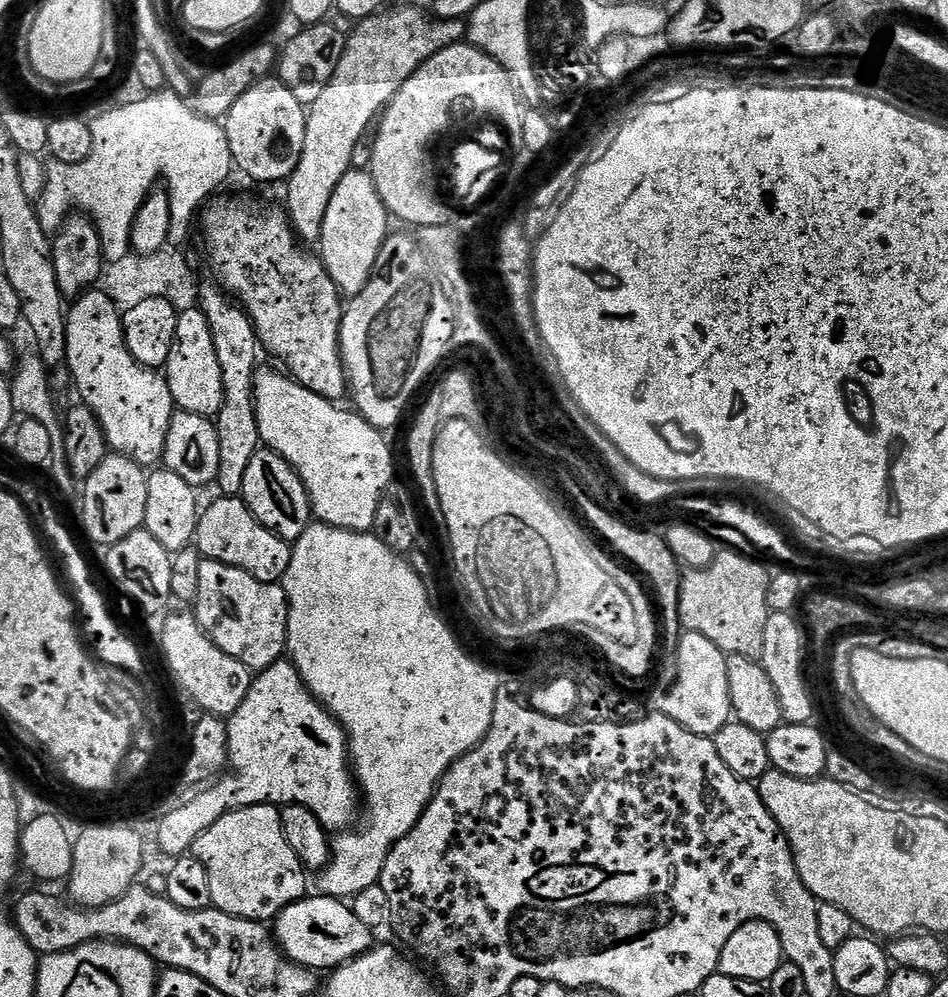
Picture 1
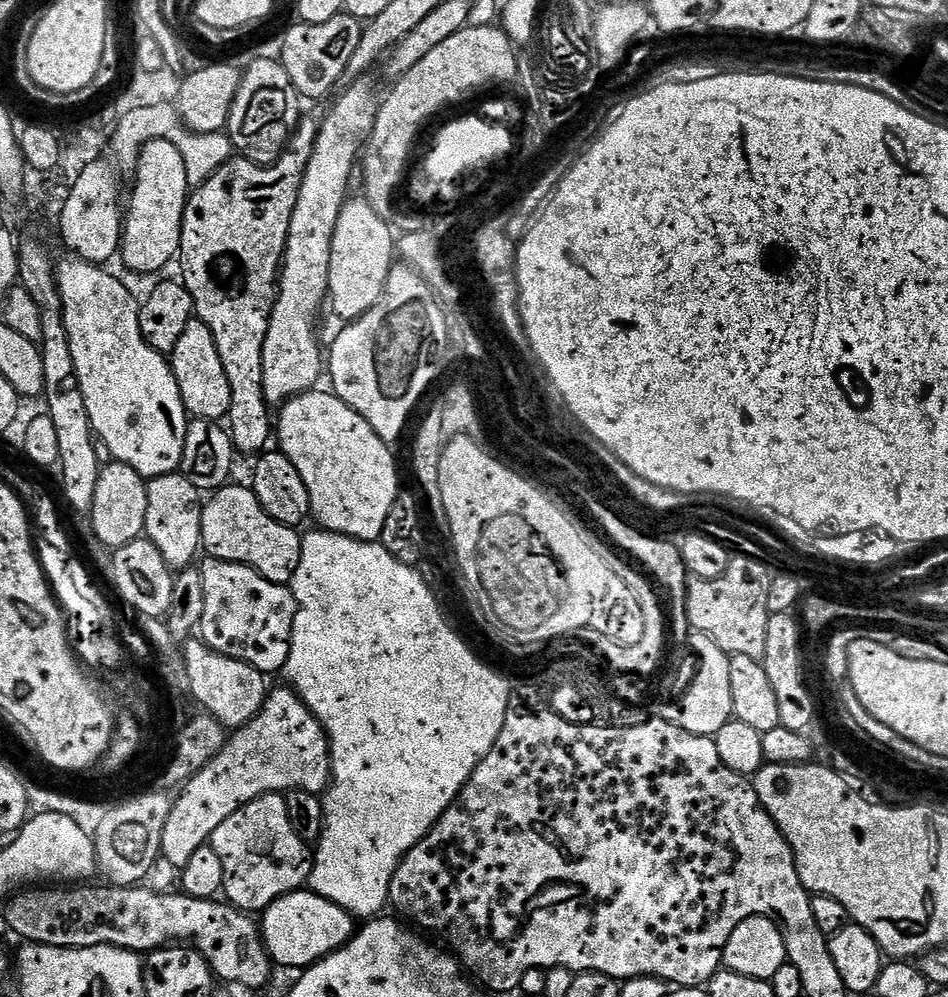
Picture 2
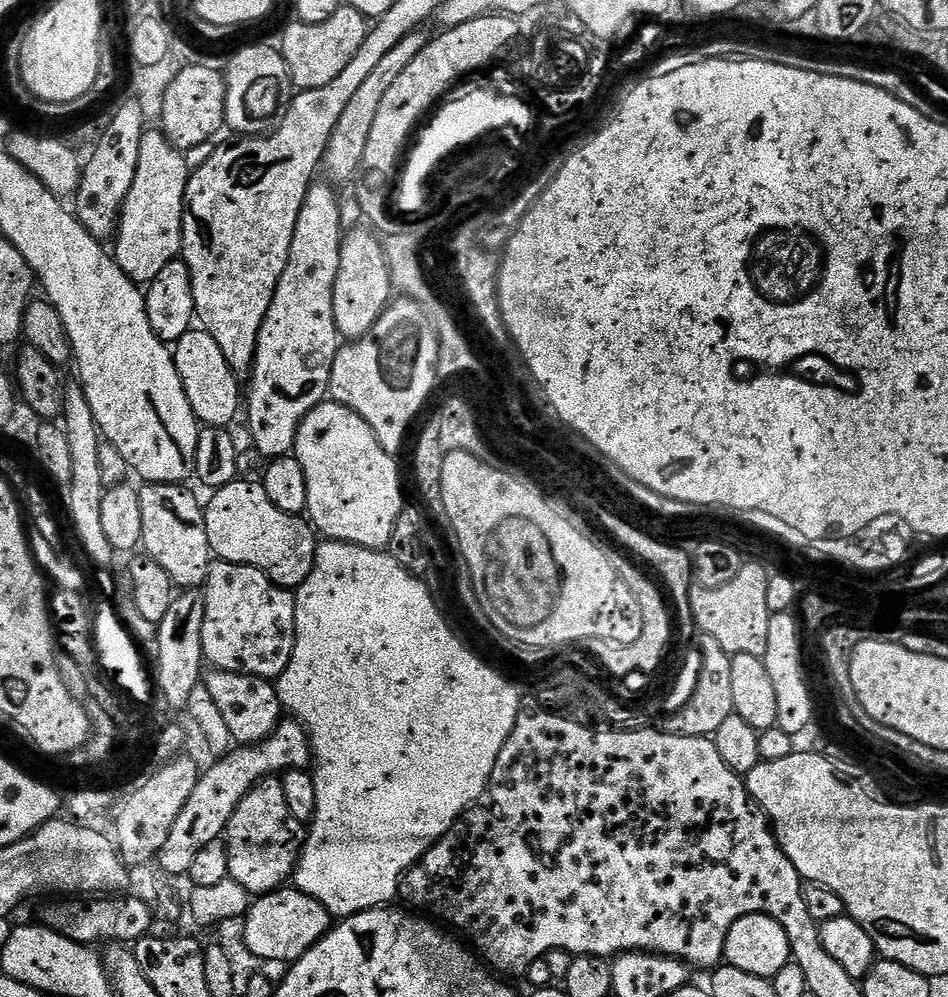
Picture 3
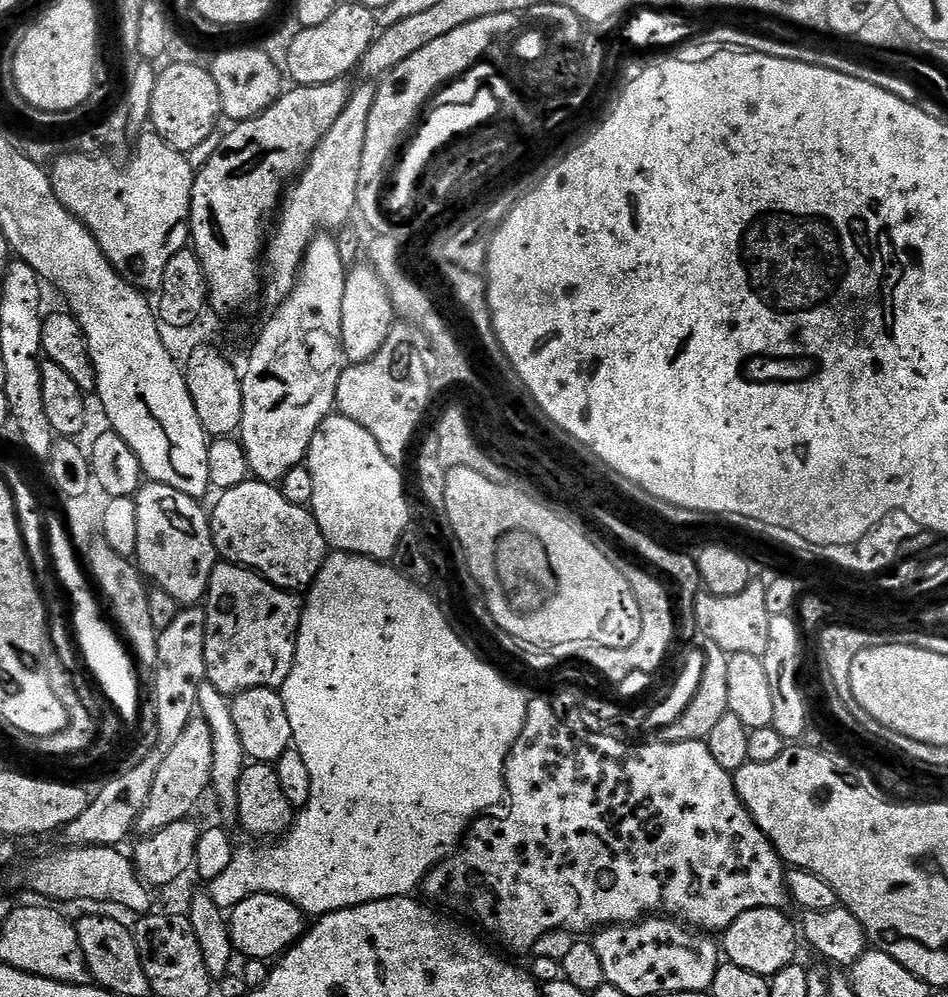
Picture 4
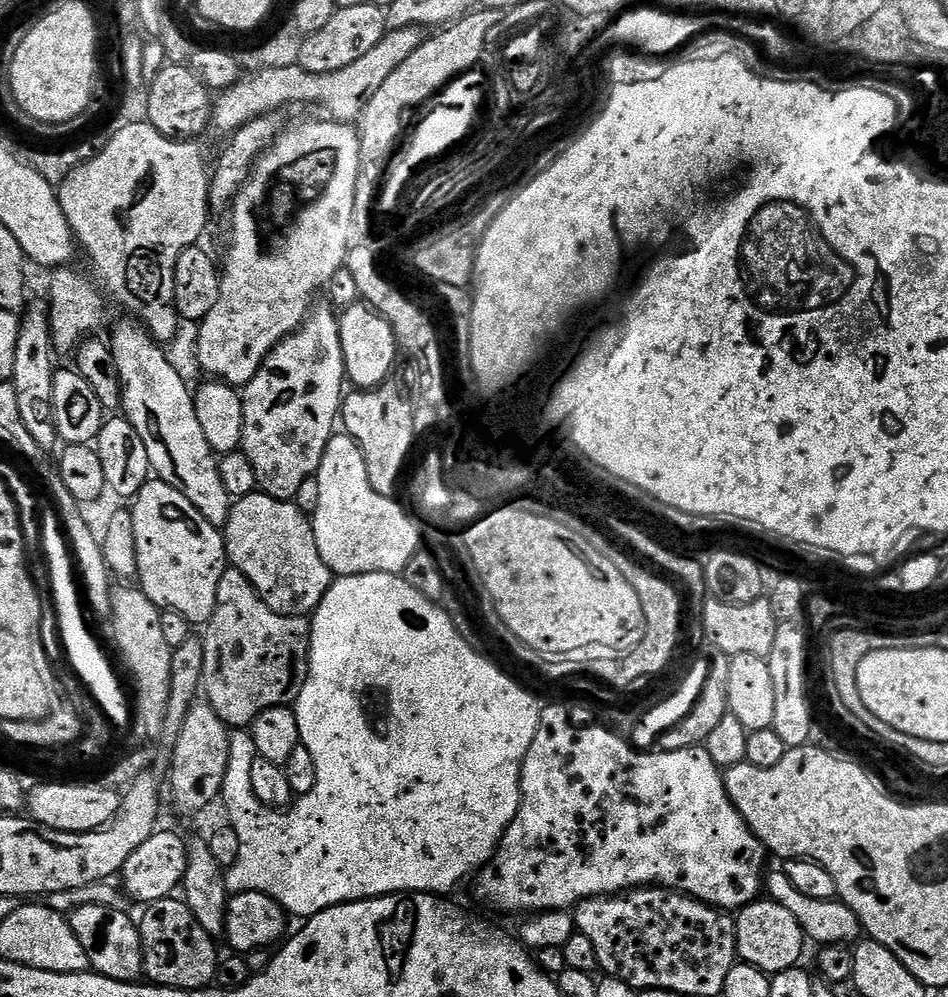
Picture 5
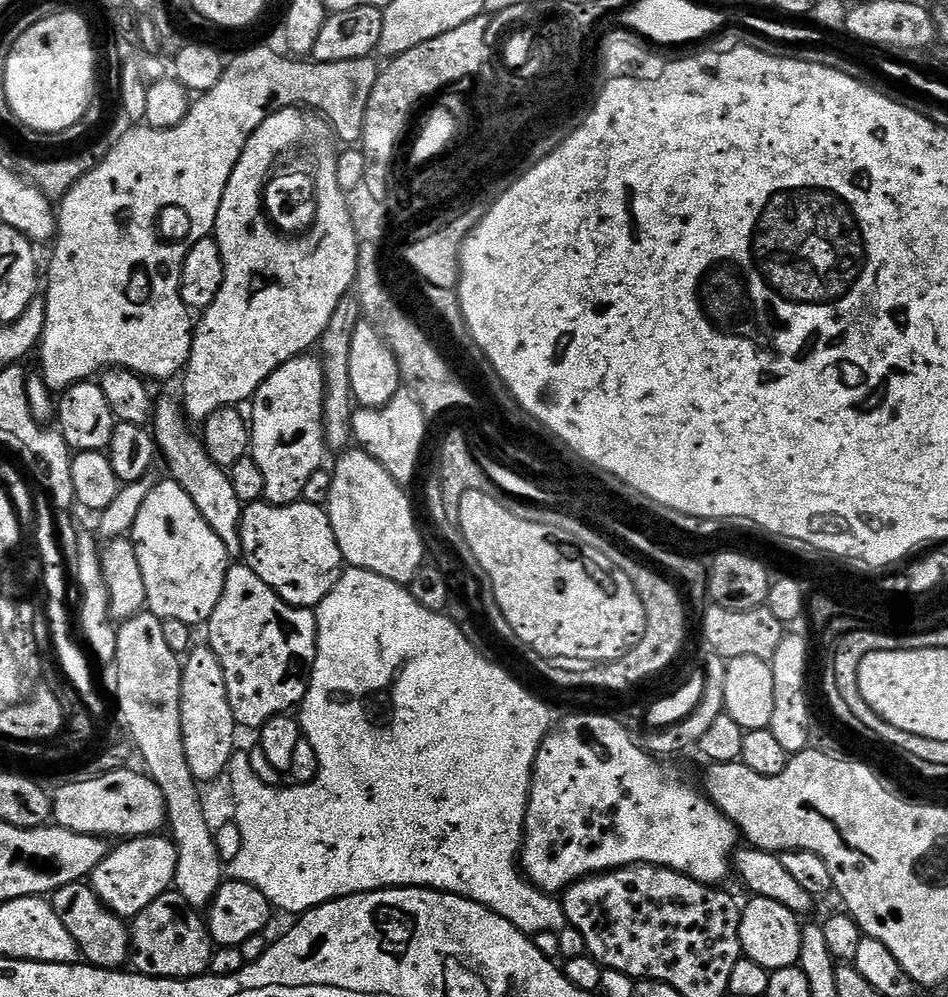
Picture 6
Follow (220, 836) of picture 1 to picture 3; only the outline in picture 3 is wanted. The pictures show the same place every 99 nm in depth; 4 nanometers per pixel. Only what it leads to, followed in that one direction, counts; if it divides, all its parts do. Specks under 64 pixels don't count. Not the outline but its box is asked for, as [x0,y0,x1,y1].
[224,779,302,894]

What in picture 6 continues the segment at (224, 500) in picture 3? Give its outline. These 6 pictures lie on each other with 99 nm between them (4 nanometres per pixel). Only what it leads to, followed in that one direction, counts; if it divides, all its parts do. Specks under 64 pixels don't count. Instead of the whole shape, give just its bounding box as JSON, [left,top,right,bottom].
[240,502,346,609]

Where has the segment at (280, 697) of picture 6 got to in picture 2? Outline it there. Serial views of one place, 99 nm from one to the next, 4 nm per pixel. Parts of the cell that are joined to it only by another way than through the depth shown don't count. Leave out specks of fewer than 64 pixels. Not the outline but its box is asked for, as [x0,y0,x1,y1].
[198,558,296,673]

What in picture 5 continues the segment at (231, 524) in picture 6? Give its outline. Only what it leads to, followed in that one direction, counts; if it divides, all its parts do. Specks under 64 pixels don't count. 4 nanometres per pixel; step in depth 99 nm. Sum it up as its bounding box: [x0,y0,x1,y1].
[110,318,232,529]

